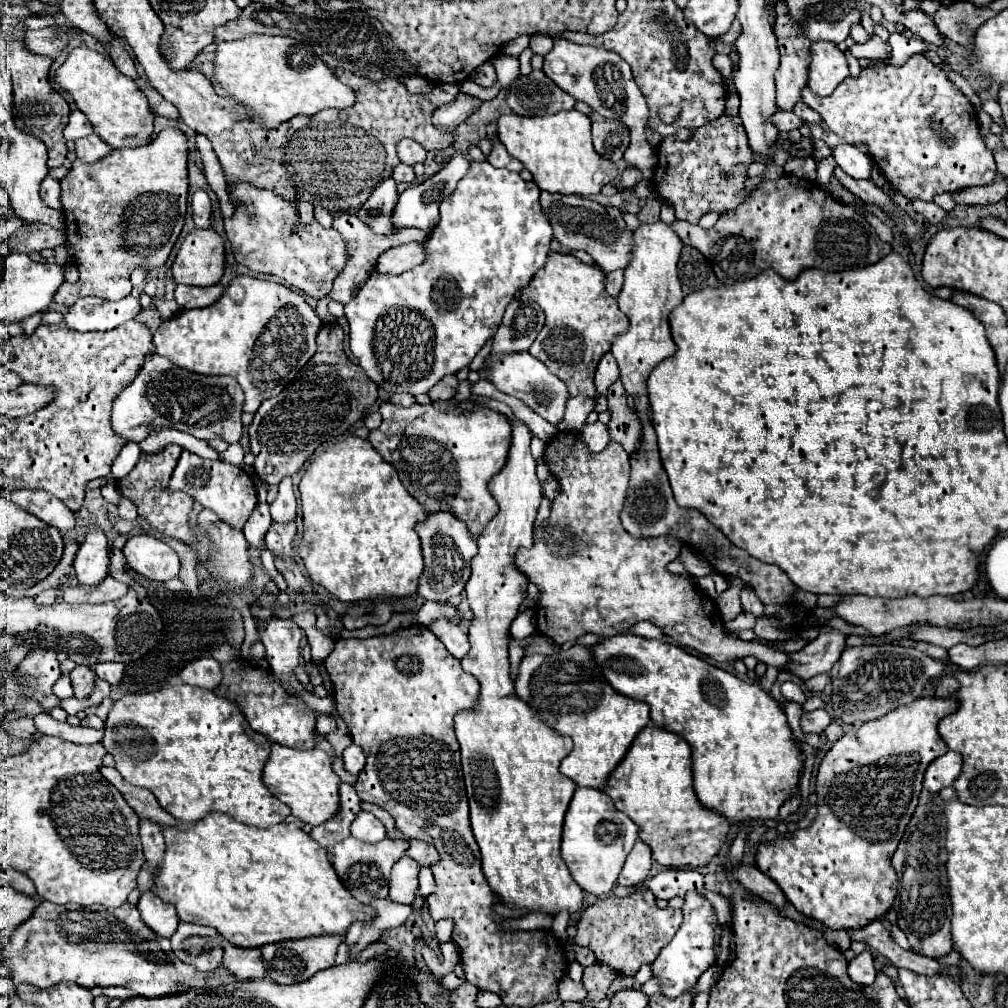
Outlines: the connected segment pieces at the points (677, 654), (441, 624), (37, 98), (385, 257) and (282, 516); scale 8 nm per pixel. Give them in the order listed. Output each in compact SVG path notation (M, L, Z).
M634 633L606 637L590 647L590 651L598 669L614 691L648 703L652 723L684 737L694 749L694 791L702 805L726 815L730 823L778 817L780 805L796 793L802 761L786 715L768 693L764 693L758 685L742 681L736 675L710 665L676 645L638 637Z
M440 617L440 619L432 621L432 623L428 625L428 629L444 643L444 647L448 649L448 653L450 653L452 657L462 659L462 657L468 653L468 649L470 649L470 645L468 645L468 635L466 635L458 625L450 623L446 617Z
M12 5L2 17L2 23L10 31L10 53L6 57L8 57L8 71L12 75L12 85L14 85L12 87L14 89L14 107L12 109L18 119L18 127L24 129L26 133L38 137L46 145L48 167L60 167L68 153L66 139L62 137L62 131L68 125L70 109L68 109L68 103L62 99L62 95L58 95L48 81L48 71L52 65L52 59L34 55L30 51L26 51L26 47L24 47L24 31L18 27L18 21L28 15L30 15L30 11L26 7Z
M404 243L404 245L398 245L398 247L392 247L392 249L384 251L378 257L376 271L398 275L402 271L408 271L408 269L420 265L422 261L424 261L422 243Z
M284 477L280 483L280 491L276 501L270 505L272 521L276 523L292 523L296 517L296 497L292 491L292 479Z

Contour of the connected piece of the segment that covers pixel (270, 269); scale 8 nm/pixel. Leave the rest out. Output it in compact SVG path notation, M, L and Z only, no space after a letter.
M250 185L234 187L232 195L240 201L232 219L224 221L226 237L232 245L238 263L258 273L270 273L282 277L290 285L320 299L330 293L336 273L346 263L344 241L336 229L324 229L316 221L306 229L292 233L292 225L298 221L298 211L286 203L280 195L254 189Z

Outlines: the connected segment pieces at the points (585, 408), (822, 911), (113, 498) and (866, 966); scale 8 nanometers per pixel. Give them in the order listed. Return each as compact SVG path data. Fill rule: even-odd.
M584 395L570 397L566 403L564 419L558 423L560 433L578 433L582 425L586 423L588 413L594 409L594 399L588 399Z
M920 697L906 707L890 711L890 715L884 715L882 719L862 723L852 733L842 735L824 755L816 773L814 791L818 795L818 811L812 825L796 829L774 841L762 841L754 855L758 869L778 883L786 899L800 913L824 923L830 929L858 929L882 917L892 907L898 891L898 879L890 859L918 805L926 767L948 751L936 731L936 725L942 717L954 713L956 707L958 703L954 699Z
M106 481L106 485L100 489L102 491L102 497L108 501L108 503L118 503L118 499L120 499L120 493L118 493L118 489L116 489L116 481Z
M864 951L860 955L856 955L850 965L848 965L848 975L852 981L860 983L860 985L870 985L876 979L876 969L874 969L874 959L870 955L870 951Z

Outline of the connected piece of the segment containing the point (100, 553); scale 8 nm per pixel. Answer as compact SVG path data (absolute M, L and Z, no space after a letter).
M90 519L86 523L88 523L84 527L86 537L76 553L74 571L82 587L94 589L108 577L108 565L110 565L108 539L106 533L98 525L92 525Z

